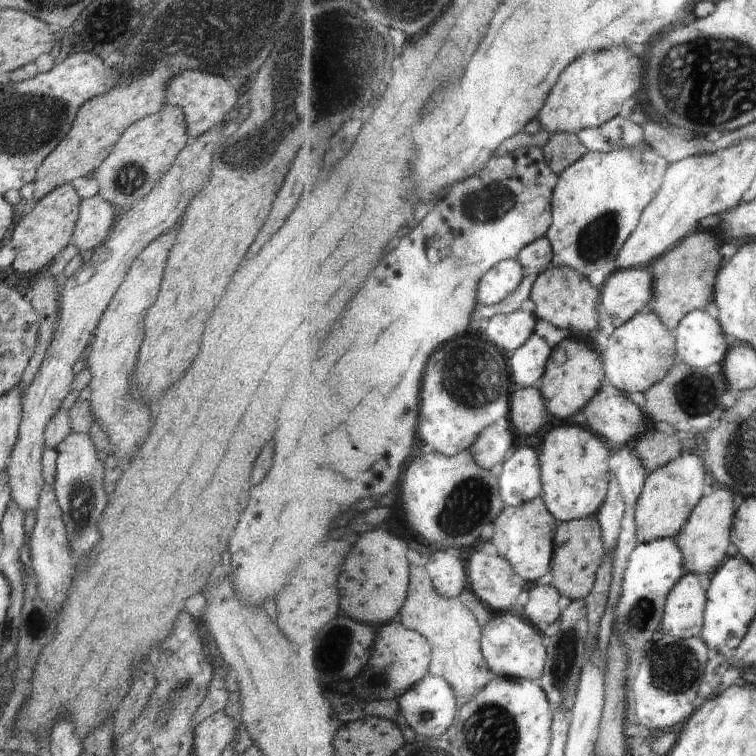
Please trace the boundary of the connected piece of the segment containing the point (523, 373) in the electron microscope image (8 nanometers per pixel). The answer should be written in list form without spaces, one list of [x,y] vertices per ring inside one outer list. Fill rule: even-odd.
[[[540,334],[534,336],[512,354],[512,372],[518,386],[540,387],[547,374],[548,363],[554,354],[548,342]]]

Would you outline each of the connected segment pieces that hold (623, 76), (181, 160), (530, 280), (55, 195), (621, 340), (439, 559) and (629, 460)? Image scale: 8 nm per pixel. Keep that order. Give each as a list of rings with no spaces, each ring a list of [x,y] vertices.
[[[610,48],[610,50],[600,50],[594,52],[592,56],[586,56],[578,64],[572,64],[568,72],[560,78],[560,84],[552,90],[552,96],[548,104],[544,106],[544,112],[540,114],[539,122],[542,128],[549,133],[568,132],[568,134],[578,134],[590,128],[598,128],[604,122],[616,118],[618,115],[627,114],[627,110],[632,102],[632,96],[636,96],[642,90],[642,62],[638,56],[630,54],[628,48]]]
[[[218,124],[197,136],[192,144],[186,145],[160,182],[142,200],[118,215],[106,240],[94,248],[92,257],[84,261],[65,282],[60,292],[59,318],[52,342],[44,354],[38,374],[34,376],[32,384],[26,387],[18,436],[7,464],[11,500],[25,513],[36,510],[40,490],[46,483],[41,461],[42,450],[46,447],[44,430],[52,416],[63,406],[64,398],[70,394],[75,377],[72,367],[82,356],[84,348],[91,343],[96,325],[118,287],[124,282],[132,261],[155,238],[178,225],[190,202],[208,184],[212,174],[212,157],[215,148],[224,140],[224,129],[225,126]]]
[[[538,271],[529,272],[526,280],[524,280],[524,284],[506,300],[498,304],[492,304],[492,306],[478,307],[473,316],[474,320],[482,317],[489,318],[491,321],[494,316],[498,316],[499,314],[510,314],[522,310],[522,304],[531,296],[532,289],[535,287],[539,274],[540,272]]]
[[[74,185],[58,186],[54,192],[44,196],[38,204],[19,210],[15,227],[10,233],[10,244],[16,248],[16,258],[12,266],[20,274],[29,274],[42,270],[53,263],[61,250],[72,243],[74,226],[79,215],[81,198]]]
[[[651,309],[618,327],[616,332],[609,336],[609,340],[606,352],[602,353],[606,362],[606,376],[614,386],[626,392],[650,390],[654,384],[662,382],[668,376],[668,372],[676,366],[676,338],[672,336],[670,328],[666,328],[658,312]]]
[[[440,550],[430,556],[429,563],[426,565],[430,578],[432,578],[436,588],[442,596],[458,598],[462,592],[468,588],[468,570],[466,560],[456,556],[454,552]]]
[[[642,435],[632,440],[632,444],[628,444],[628,448],[620,452],[622,464],[616,470],[616,478],[620,480],[620,496],[626,510],[634,508],[634,504],[637,504],[651,474],[650,468],[644,462],[644,456],[640,456],[638,452],[640,437]]]

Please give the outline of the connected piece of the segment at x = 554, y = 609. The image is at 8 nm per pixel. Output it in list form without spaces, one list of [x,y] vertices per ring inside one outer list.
[[[553,584],[536,586],[530,592],[529,601],[525,604],[524,617],[543,630],[548,625],[561,620],[560,590]]]

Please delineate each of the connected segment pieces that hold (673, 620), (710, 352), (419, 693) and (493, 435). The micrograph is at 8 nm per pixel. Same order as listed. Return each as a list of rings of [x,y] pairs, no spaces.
[[[688,574],[669,596],[663,631],[680,640],[702,637],[706,626],[708,577]]]
[[[692,312],[682,320],[680,334],[680,354],[694,368],[708,368],[712,364],[722,364],[730,350],[728,336],[716,318],[708,312]]]
[[[431,672],[418,683],[416,688],[411,688],[402,697],[401,712],[404,714],[409,726],[417,734],[438,738],[450,730],[458,716],[458,698],[456,692],[452,694],[452,686],[444,677],[436,676]]]
[[[504,422],[497,423],[486,428],[486,432],[474,444],[472,452],[482,468],[492,470],[508,460],[508,452],[514,446],[514,434],[510,430],[514,428],[506,428]]]

